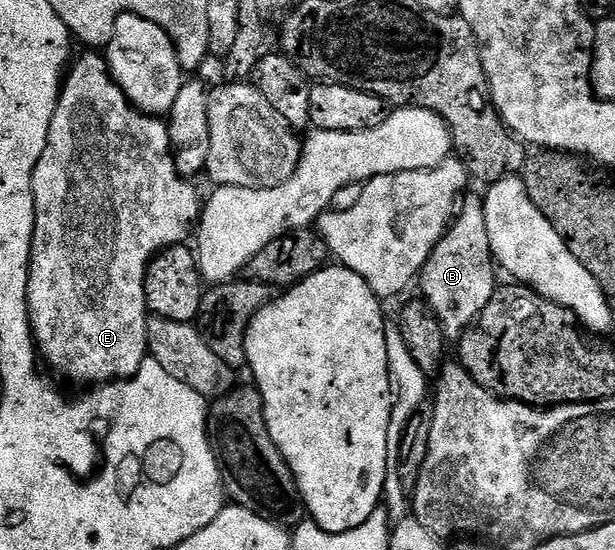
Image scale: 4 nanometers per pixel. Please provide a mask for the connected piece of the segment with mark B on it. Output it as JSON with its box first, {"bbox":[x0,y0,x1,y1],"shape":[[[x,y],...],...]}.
{"bbox":[418,196,498,339],"shape":[[[479,196],[467,197],[463,198],[464,206],[462,201],[458,216],[449,224],[444,238],[438,242],[420,268],[418,278],[418,286],[424,292],[423,300],[440,320],[444,336],[448,339],[463,337],[464,331],[480,318],[482,311],[486,311],[486,303],[490,303],[498,287],[498,269],[490,247],[490,231],[486,231],[484,202]]]}

